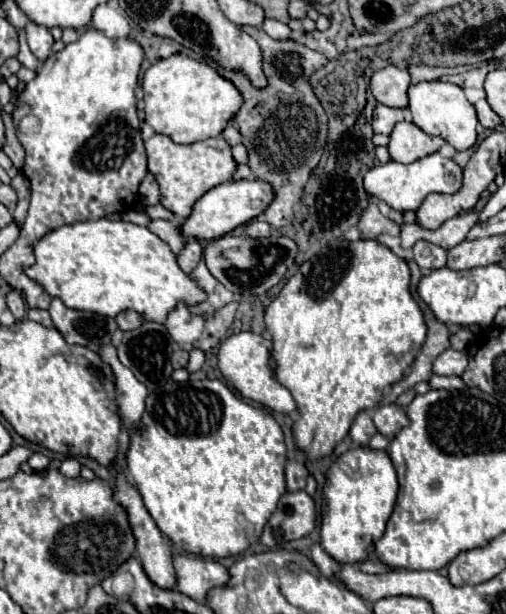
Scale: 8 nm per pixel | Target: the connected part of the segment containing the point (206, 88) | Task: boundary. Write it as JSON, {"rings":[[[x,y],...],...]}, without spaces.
{"rings":[[[182,53],[156,61],[142,79],[144,121],[160,135],[168,135],[174,143],[188,145],[218,137],[232,115],[238,111],[242,97],[238,89],[220,77],[206,63],[198,63]]]}

